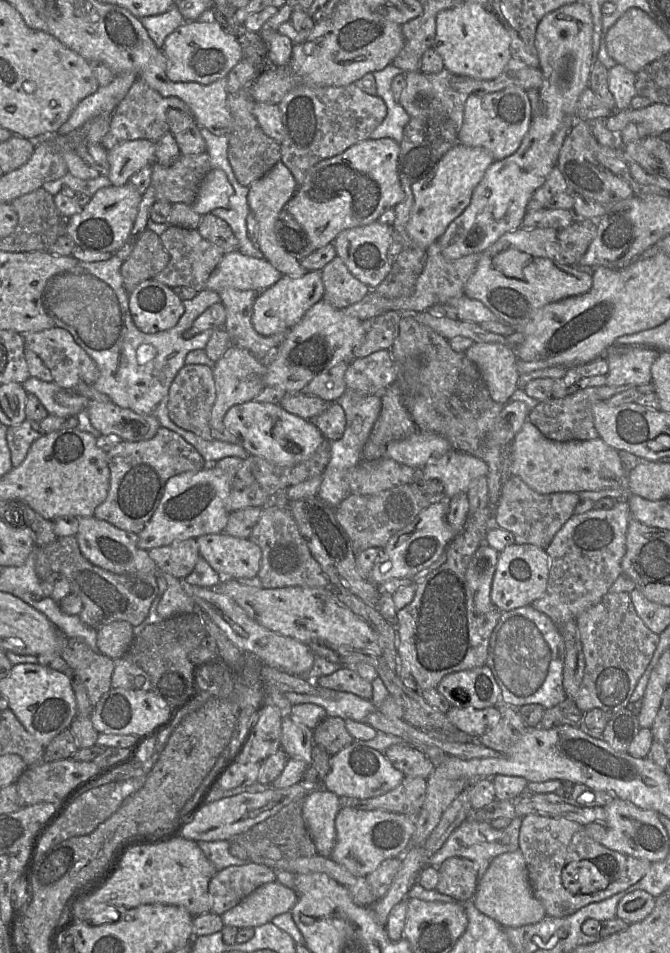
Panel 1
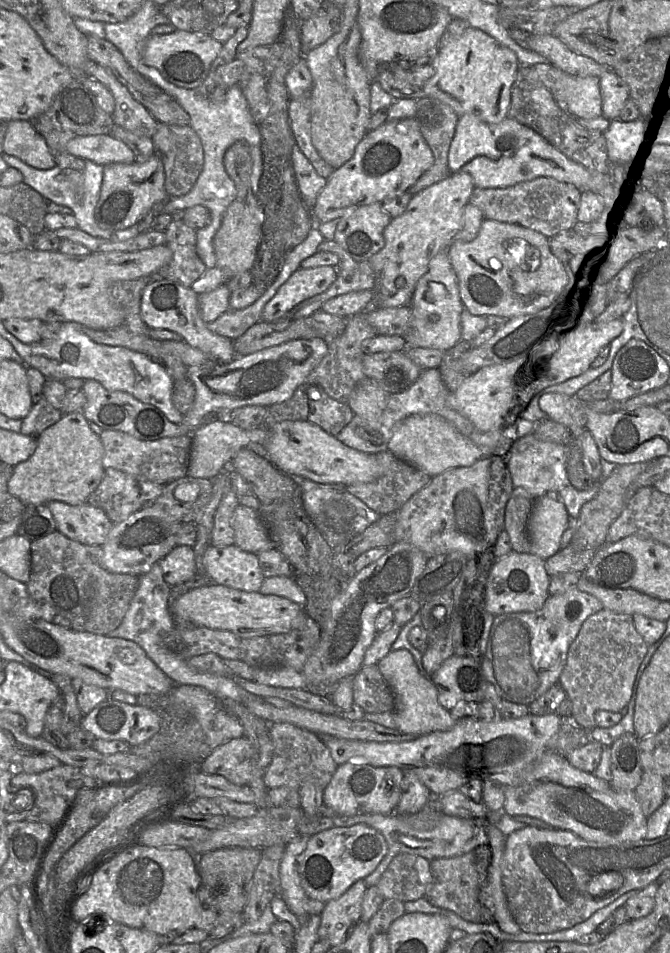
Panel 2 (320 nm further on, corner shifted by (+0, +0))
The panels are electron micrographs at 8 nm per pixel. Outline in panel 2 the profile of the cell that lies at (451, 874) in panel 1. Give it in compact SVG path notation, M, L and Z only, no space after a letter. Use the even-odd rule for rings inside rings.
M481 845L460 856L431 860L431 883L425 898L431 905L452 911L465 921L481 924L494 922L490 910L479 902L479 892L487 878L491 856L489 845Z

